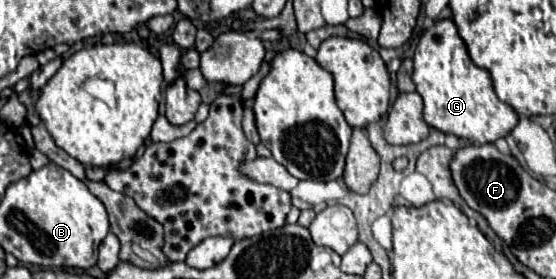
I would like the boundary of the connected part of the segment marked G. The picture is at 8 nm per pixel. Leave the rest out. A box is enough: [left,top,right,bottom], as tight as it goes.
[413,20,517,144]

